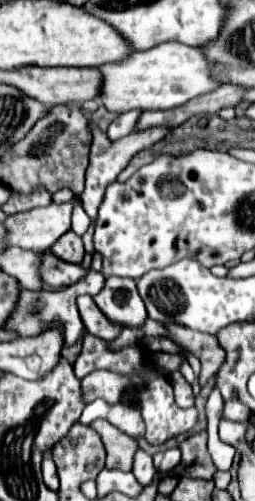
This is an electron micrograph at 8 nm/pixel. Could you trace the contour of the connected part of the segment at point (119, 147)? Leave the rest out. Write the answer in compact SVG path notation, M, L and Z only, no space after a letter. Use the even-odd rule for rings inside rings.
M90 122L90 126L92 126L94 142L92 142L92 150L90 150L90 166L88 166L88 170L86 170L86 188L84 188L84 192L80 194L80 198L82 198L82 202L84 202L86 214L94 220L96 214L98 214L98 208L100 208L100 204L102 204L106 186L116 180L116 176L118 176L118 174L122 172L122 168L132 160L134 154L138 154L140 150L150 148L152 144L156 144L158 140L162 140L172 128L164 128L164 126L160 126L160 128L146 128L146 130L132 132L132 134L128 134L128 136L124 136L122 140L110 142L108 136L106 136L104 132L100 132L94 122Z

